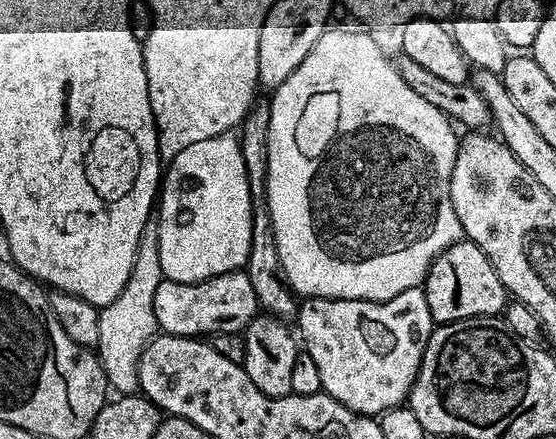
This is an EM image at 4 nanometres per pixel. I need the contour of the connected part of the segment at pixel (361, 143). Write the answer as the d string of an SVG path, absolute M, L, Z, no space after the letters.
M327 27L326 33L312 46L308 58L296 66L296 70L270 96L272 122L268 122L268 174L267 198L271 208L271 224L274 227L282 275L286 284L299 297L323 296L325 300L391 300L409 288L417 288L425 281L432 262L446 248L463 239L460 218L452 206L450 183L452 166L456 166L456 154L460 143L455 125L436 106L430 105L420 94L410 89L408 82L400 78L398 65L382 53L382 48L366 32L353 32L350 28Z

